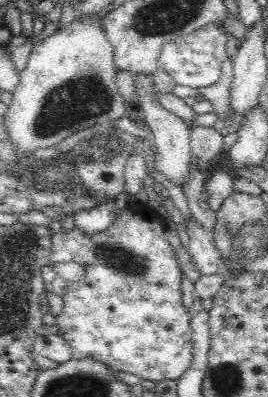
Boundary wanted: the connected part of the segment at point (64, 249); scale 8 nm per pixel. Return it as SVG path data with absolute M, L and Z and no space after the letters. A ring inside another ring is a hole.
M132 200L123 209L103 232L84 235L75 226L70 232L62 230L53 237L48 264L40 272L45 291L58 295L64 301L62 312L56 317L58 334L69 346L72 359L100 361L112 371L130 372L142 380L177 381L192 362L193 342L191 315L183 306L182 278L175 249L166 238L169 221L153 209ZM70 261L77 262L82 267L83 277L78 284L66 284L54 270L57 264Z

